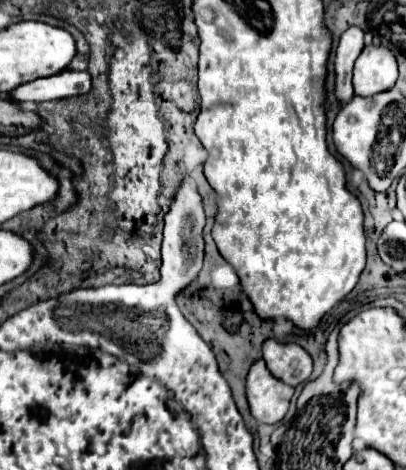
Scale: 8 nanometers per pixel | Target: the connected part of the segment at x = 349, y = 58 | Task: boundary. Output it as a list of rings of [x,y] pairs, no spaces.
[[[350,26],[342,34],[336,50],[336,96],[342,104],[346,104],[346,100],[354,96],[352,70],[362,48],[364,48],[364,30],[358,26]]]

